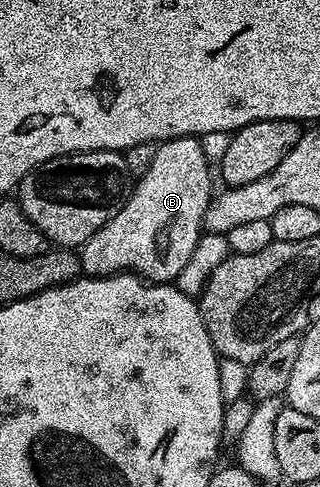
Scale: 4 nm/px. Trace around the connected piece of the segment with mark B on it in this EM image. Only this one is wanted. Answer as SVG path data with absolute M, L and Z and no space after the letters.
M172 137L170 141L162 141L157 145L155 159L151 159L151 167L142 177L136 178L131 192L126 196L125 206L91 239L80 246L81 271L87 277L110 277L116 273L136 273L147 281L173 283L187 267L187 259L195 251L195 247L203 240L203 222L210 201L215 196L213 177L209 174L211 162L203 155L200 140L195 137Z

